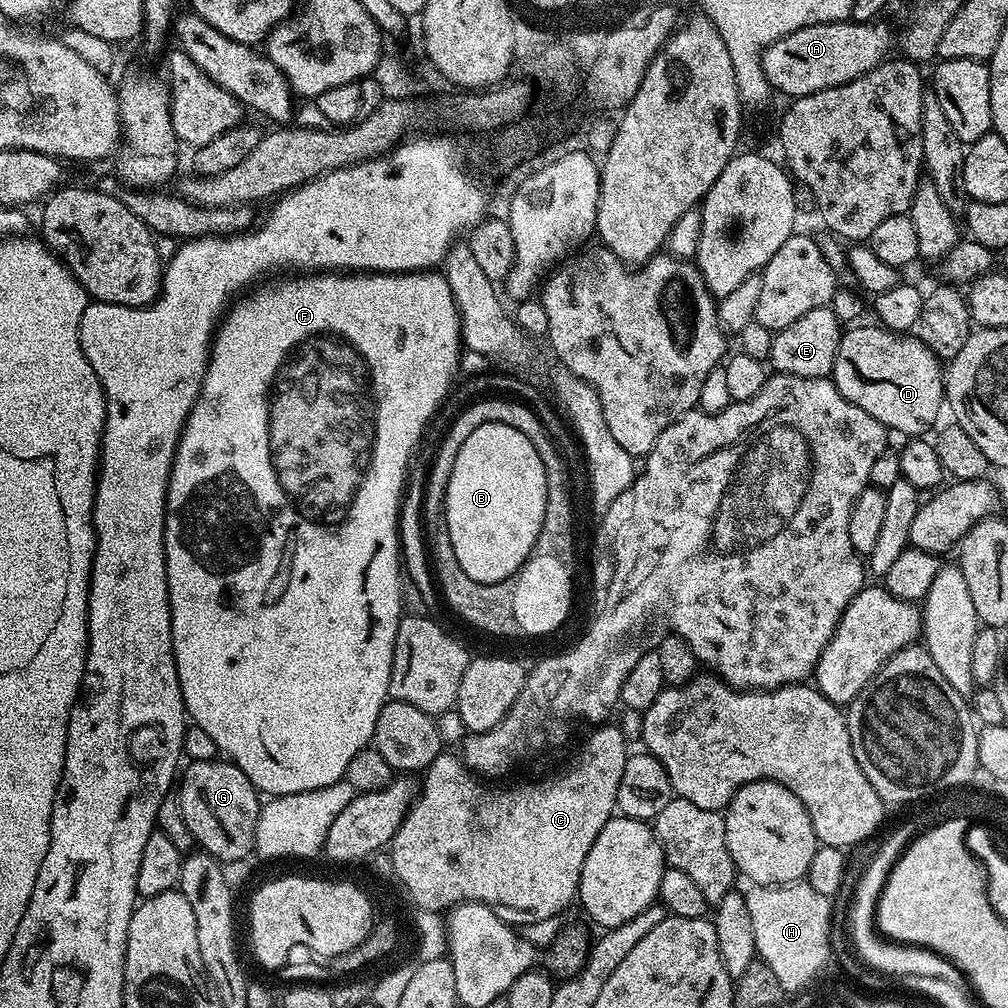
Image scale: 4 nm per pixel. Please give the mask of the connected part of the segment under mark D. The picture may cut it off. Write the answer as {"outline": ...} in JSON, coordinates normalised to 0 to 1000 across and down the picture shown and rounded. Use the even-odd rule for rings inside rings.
{"outline":[[[845,323],[845,325],[836,330],[831,339],[831,351],[827,355],[827,363],[823,370],[823,376],[828,381],[830,387],[835,391],[835,395],[839,395],[841,401],[851,403],[855,407],[859,407],[859,411],[863,411],[863,415],[867,415],[870,421],[876,421],[878,426],[884,427],[886,430],[894,429],[894,434],[897,435],[909,435],[924,423],[929,417],[929,412],[932,411],[933,405],[938,404],[938,398],[937,396],[937,370],[938,366],[935,364],[935,358],[933,354],[921,345],[921,342],[916,341],[908,332],[894,331],[892,329],[882,329],[880,325],[876,323],[868,323],[869,325],[849,325],[853,323]]]}

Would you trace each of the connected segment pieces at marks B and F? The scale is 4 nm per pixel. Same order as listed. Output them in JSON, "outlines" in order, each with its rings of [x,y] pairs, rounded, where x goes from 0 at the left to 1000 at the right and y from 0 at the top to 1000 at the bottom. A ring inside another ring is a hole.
{"outlines":[[[[496,415],[491,417],[481,416],[470,427],[469,431],[466,432],[466,435],[463,435],[462,438],[458,439],[458,444],[455,446],[454,452],[450,457],[449,469],[446,470],[444,485],[441,490],[441,518],[444,522],[443,539],[450,542],[451,553],[454,554],[454,559],[458,562],[459,565],[462,565],[462,569],[470,573],[472,577],[485,581],[495,581],[499,575],[510,571],[513,565],[524,556],[530,538],[538,526],[538,514],[542,505],[542,468],[539,465],[538,456],[530,444],[530,439],[527,438],[526,434],[522,430],[512,425],[511,420],[504,419],[504,421],[499,421],[498,417]]],[[[433,268],[423,270],[315,270],[302,272],[297,276],[278,276],[275,282],[259,281],[253,288],[239,293],[227,305],[224,313],[217,318],[210,338],[210,348],[206,355],[206,366],[198,381],[198,393],[192,399],[188,411],[183,420],[179,438],[175,443],[175,453],[167,475],[167,489],[163,499],[163,549],[165,550],[165,577],[167,578],[167,596],[171,614],[171,640],[177,665],[177,677],[181,685],[184,707],[193,721],[204,724],[212,732],[215,747],[221,748],[230,757],[237,760],[240,768],[248,772],[254,785],[266,792],[300,788],[304,784],[315,784],[340,774],[343,760],[359,743],[369,738],[371,720],[375,708],[387,691],[387,665],[389,664],[389,646],[391,633],[397,620],[399,604],[397,593],[393,590],[393,560],[395,563],[395,511],[398,509],[399,489],[403,484],[406,471],[406,459],[414,447],[417,435],[422,432],[427,418],[433,413],[449,384],[454,373],[458,338],[456,330],[456,312],[452,306],[450,292],[447,291],[443,276]]]]}

